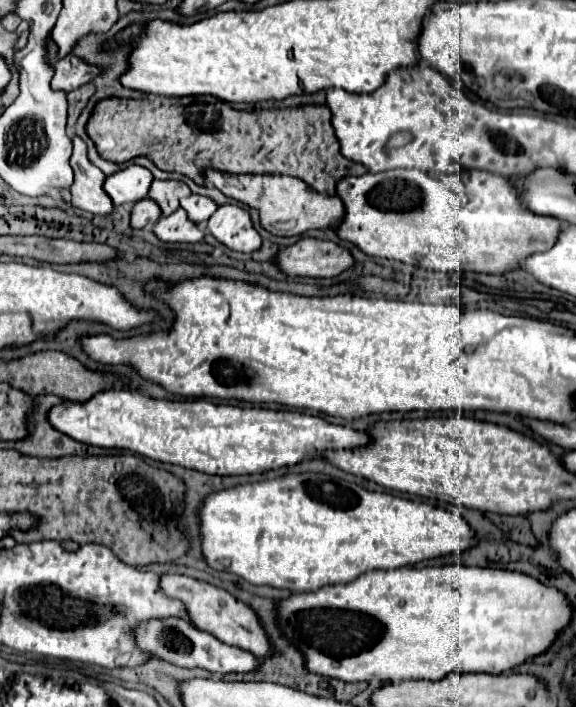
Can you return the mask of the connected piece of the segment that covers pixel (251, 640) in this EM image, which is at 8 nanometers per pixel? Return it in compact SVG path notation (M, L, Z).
M164 574L164 576L160 576L160 590L162 590L162 594L166 594L170 598L182 600L184 606L186 606L190 622L196 628L210 632L212 636L216 636L224 644L248 650L258 658L264 658L264 656L268 656L272 652L272 648L268 644L268 638L266 638L254 610L250 606L238 602L226 590L216 588L216 586L212 586L208 582L200 582L200 580L194 580L194 578L188 578L188 576L180 576L180 574Z

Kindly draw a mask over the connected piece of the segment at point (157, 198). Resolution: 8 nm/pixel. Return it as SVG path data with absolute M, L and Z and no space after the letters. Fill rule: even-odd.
M154 180L148 196L160 206L162 216L172 214L180 208L180 200L190 196L190 188L180 180Z

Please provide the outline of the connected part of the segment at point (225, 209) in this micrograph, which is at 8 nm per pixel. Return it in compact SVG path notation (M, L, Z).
M222 204L208 220L208 230L232 250L254 252L262 246L262 238L256 232L246 208L234 204Z

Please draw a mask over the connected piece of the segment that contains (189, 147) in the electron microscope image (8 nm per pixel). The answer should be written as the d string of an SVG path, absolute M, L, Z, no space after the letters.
M148 96L142 100L124 100L124 98L104 98L100 100L88 122L86 134L96 144L98 154L110 162L128 162L134 156L150 158L160 170L178 172L192 178L198 184L204 184L202 168L224 170L230 174L290 174L306 184L314 186L320 194L334 194L336 180L342 176L362 176L366 174L364 164L354 164L352 160L340 154L340 142L330 124L330 110L320 104L306 104L294 108L260 108L260 110L234 110L226 102L214 96L186 96L186 98L166 98L166 96Z

